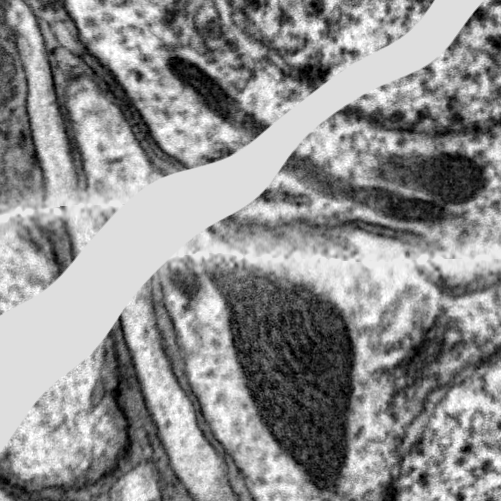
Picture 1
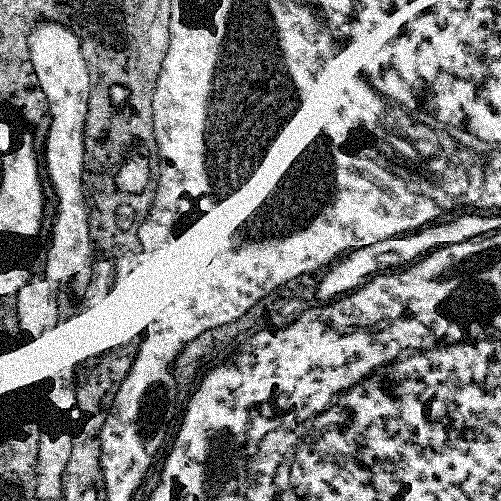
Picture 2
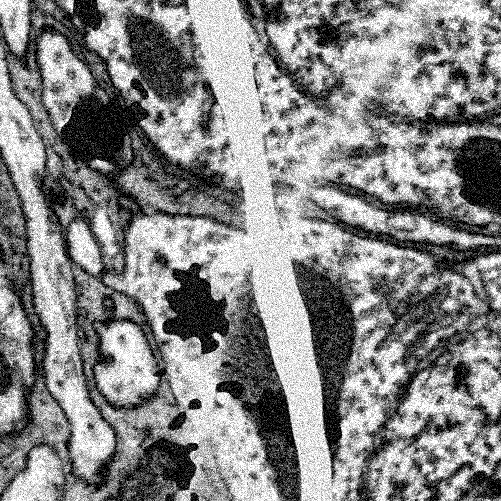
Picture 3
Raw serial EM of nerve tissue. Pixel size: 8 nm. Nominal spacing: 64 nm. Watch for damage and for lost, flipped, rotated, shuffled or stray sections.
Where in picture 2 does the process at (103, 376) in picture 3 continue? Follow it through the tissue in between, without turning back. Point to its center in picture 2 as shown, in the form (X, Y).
(133, 176)

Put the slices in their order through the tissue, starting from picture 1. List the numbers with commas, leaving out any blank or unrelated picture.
1, 2, 3

